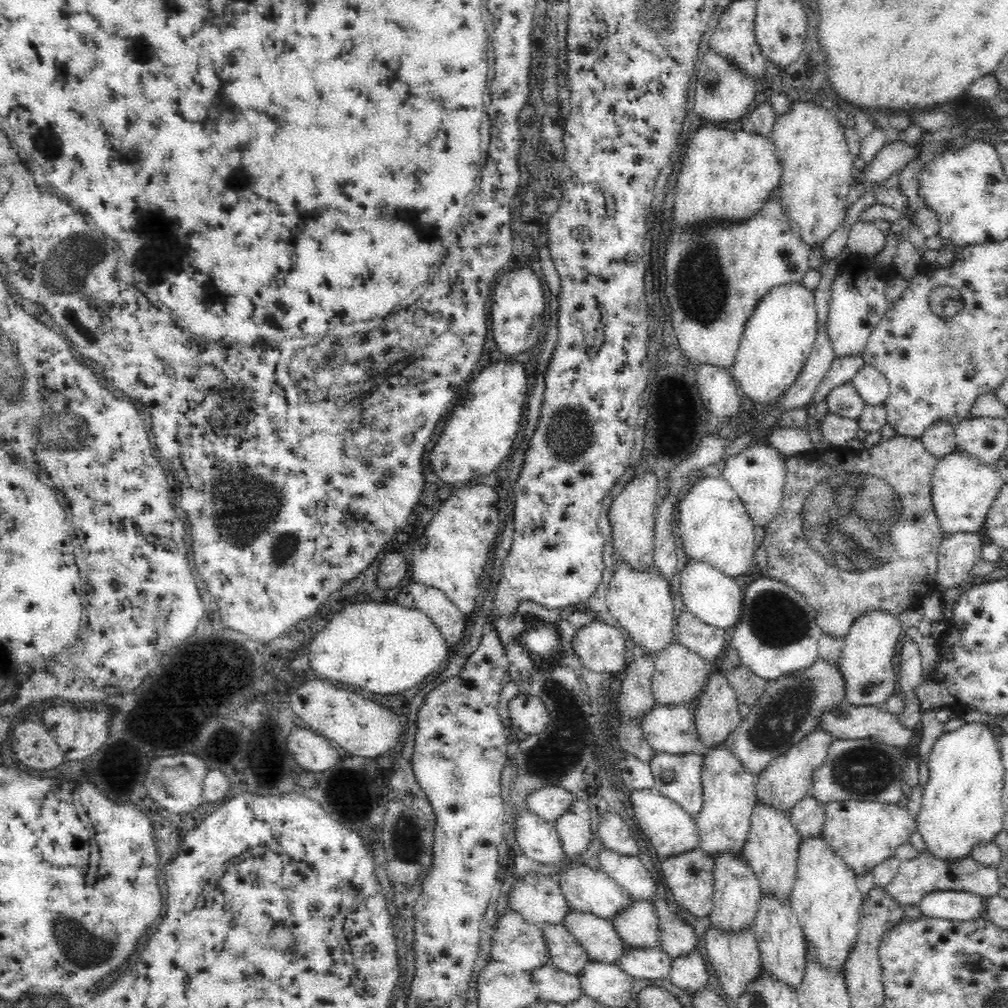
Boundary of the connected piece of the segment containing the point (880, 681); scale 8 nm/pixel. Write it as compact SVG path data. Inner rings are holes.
M868 612L855 621L848 636L843 639L844 646L837 662L837 671L844 681L845 698L854 706L881 706L897 691L892 671L892 655L902 628L898 616L888 616L883 612Z

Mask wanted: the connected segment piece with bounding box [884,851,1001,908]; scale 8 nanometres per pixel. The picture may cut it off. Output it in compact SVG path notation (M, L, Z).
M925 851L913 860L902 861L899 871L885 888L888 897L902 908L906 906L918 906L928 894L959 890L959 892L974 892L984 898L999 895L1001 885L996 868L986 868L970 858L958 863L942 863L936 861L930 853Z

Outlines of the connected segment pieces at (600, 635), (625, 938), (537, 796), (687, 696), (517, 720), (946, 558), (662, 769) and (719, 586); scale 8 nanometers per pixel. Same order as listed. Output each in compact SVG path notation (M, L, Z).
M600 620L578 628L571 638L571 646L587 672L613 674L626 663L622 633Z
M632 898L609 918L609 923L624 944L631 946L655 946L657 944L657 918L650 901Z
M539 786L532 789L525 798L525 804L533 812L554 824L566 812L565 808L574 800L574 796L564 787Z
M678 642L670 644L658 656L655 656L653 664L655 667L651 680L651 689L656 704L659 706L686 704L692 707L698 696L704 692L712 672L712 668L708 666L708 663L706 664L697 654L686 650Z
M520 693L509 700L509 715L512 724L524 732L540 732L548 724L548 710L544 702L532 693Z
M982 533L954 534L940 544L936 582L943 592L952 587L966 584L974 565L982 559L982 550L988 542Z
M657 753L650 760L655 789L672 802L679 804L690 817L702 811L702 770L704 755L686 753L673 755Z
M689 560L677 576L675 589L682 595L684 609L696 616L700 623L724 631L739 626L744 589L734 578L722 574L708 564L693 562L693 560Z

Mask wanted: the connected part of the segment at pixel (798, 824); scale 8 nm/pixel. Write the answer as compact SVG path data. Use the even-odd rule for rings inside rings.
M808 792L808 796L792 808L789 818L801 842L817 838L825 824L824 804L816 802Z

